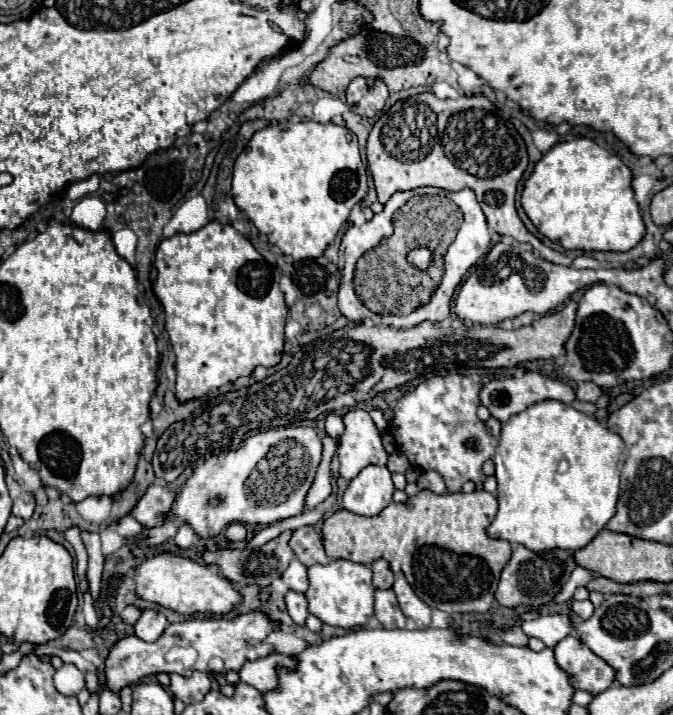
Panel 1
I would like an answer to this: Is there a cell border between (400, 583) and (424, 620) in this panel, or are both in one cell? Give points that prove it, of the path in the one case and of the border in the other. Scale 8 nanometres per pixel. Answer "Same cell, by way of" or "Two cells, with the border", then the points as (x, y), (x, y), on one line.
Same cell, by way of (414, 602)

